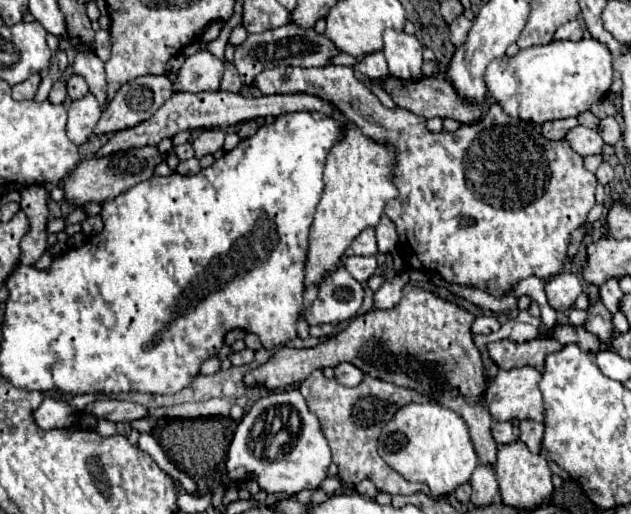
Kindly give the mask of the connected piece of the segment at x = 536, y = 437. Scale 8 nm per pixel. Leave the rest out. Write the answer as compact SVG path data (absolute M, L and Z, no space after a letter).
M520 421L520 441L524 441L532 453L542 451L542 433L544 433L542 423L538 423L538 421Z

